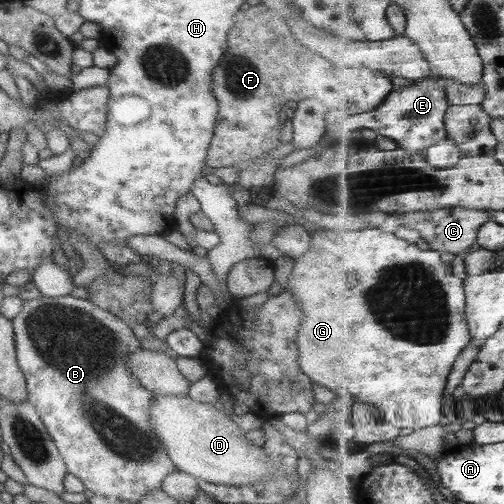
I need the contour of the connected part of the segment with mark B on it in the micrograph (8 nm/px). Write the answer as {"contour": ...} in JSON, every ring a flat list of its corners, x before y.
{"contour":[[42,295,40,298,24,300,21,309,10,322,13,328,15,358,18,367,25,377,25,387,27,387,26,400,29,400,35,407,35,410,37,410,43,426,46,428,49,436,51,436,51,439,53,439,53,444,57,447,63,462,66,464,67,473,76,476,83,484,83,487,94,495,110,497,127,503,138,503,139,499,147,491,159,490,165,476,177,470,177,468,175,468,175,464,167,456,165,448,161,446,161,442,157,440,157,436,155,436,155,432,151,430,151,424,149,424,149,407,151,407,151,401,153,401,155,394,143,388,135,376,131,374,129,368,127,368,127,357,131,355,131,352,141,349,139,339,132,334,130,326,121,321,117,315,113,315,113,313,91,303,89,299,75,298,71,295,55,296,55,298]]}

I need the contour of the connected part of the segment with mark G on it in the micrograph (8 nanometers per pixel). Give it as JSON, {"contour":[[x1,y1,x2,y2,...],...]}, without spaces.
{"contour":[[366,228,355,231,333,231,315,229,310,236,308,250,297,257,286,281,286,289,293,294,299,304,303,317,297,329,295,340,298,353,298,366,303,374,309,377,314,387,323,396,351,395,357,403,374,404,382,412,387,423,399,428,412,428,418,431,438,425,443,420,443,394,451,371,458,362,459,355,471,343,469,322,467,322,467,298,465,280,449,274,449,266,441,260,439,251,419,250,416,244,397,238,395,234,385,232,380,228]]}

